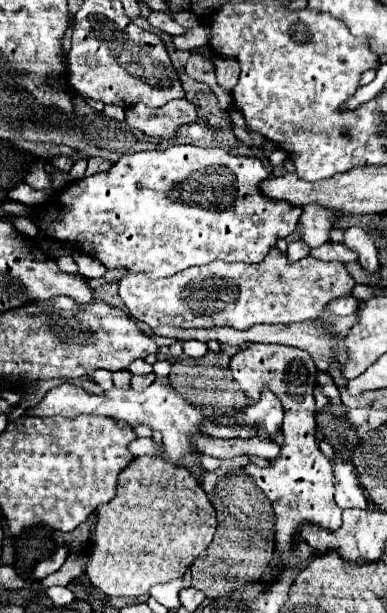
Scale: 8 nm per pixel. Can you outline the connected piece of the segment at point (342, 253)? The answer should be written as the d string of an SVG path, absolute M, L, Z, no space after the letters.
M331 241L317 249L311 249L309 255L315 259L321 259L321 261L341 261L341 263L349 263L349 261L357 259L355 251L351 251L343 243L331 243Z

